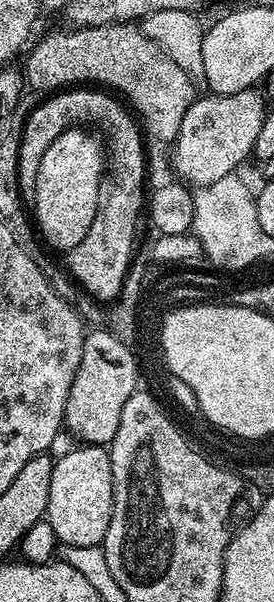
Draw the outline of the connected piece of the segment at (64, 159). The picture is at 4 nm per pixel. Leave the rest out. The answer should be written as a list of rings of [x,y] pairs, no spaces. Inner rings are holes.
[[[73,128],[62,132],[58,140],[54,140],[50,148],[46,148],[38,164],[34,226],[39,237],[41,234],[54,249],[61,252],[73,250],[78,244],[82,244],[100,207],[105,177],[105,143],[88,128]]]

